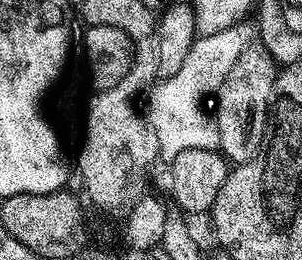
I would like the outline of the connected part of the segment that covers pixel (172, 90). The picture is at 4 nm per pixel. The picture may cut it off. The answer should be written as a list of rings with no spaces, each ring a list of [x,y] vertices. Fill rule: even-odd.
[[[247,24],[230,26],[216,34],[196,37],[185,60],[181,60],[181,68],[177,68],[173,76],[156,81],[156,86],[147,98],[145,117],[159,145],[160,159],[173,159],[177,152],[185,152],[189,148],[213,150],[218,147],[219,133],[215,131],[212,115],[203,111],[203,97],[218,91],[229,68],[233,68],[252,38],[252,27],[250,30]]]

